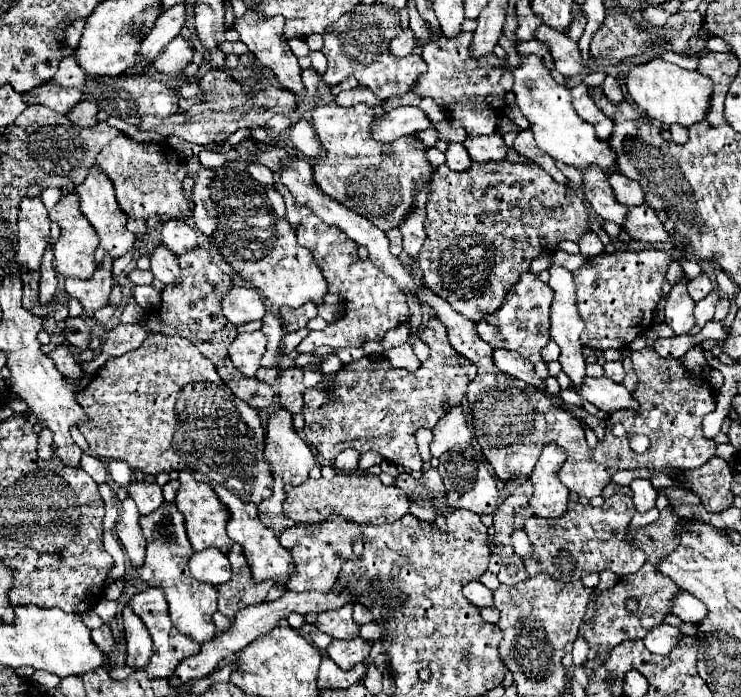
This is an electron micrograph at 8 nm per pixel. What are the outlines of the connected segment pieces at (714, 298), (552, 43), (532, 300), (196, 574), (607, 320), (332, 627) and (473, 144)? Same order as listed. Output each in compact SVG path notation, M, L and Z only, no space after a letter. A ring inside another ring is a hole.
M712 291L712 293L710 293L710 295L706 295L702 301L698 301L698 303L696 303L694 317L696 317L696 325L698 325L698 327L704 327L704 325L712 319L718 299L720 299L720 295L718 295L716 291Z
M540 25L534 33L536 41L546 41L550 55L554 59L554 69L562 73L564 77L576 77L588 73L588 67L582 65L580 49L574 41L568 39L568 35L562 35L560 31L554 31L552 27Z
M522 273L520 281L508 291L502 307L492 315L484 315L476 323L480 339L488 341L494 349L520 351L532 361L540 357L540 349L550 341L550 303L554 293L534 273Z
M214 547L194 553L190 557L188 567L194 579L210 583L210 585L220 585L230 579L230 561L226 555L222 555Z
M622 247L612 255L600 253L598 257L584 261L584 265L574 271L578 313L586 323L580 337L582 345L594 351L624 349L638 335L644 335L652 325L654 309L662 299L662 285L666 281L668 267L670 255L656 249L628 251Z
M352 605L338 607L334 611L324 611L318 613L316 625L322 633L330 635L332 639L354 639L360 635L360 627L352 619Z
M498 133L492 135L478 135L478 137L466 137L464 147L468 149L472 161L476 163L488 163L488 161L504 161L508 147L504 139Z

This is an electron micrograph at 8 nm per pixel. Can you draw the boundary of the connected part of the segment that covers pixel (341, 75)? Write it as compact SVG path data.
M358 5L350 15L338 19L334 27L324 35L322 53L328 59L328 69L322 75L324 85L334 87L346 77L354 75L360 85L368 87L378 99L402 97L414 85L414 79L426 71L426 63L420 55L408 55L406 59L392 59L388 45L390 39L400 31L398 9L386 5Z

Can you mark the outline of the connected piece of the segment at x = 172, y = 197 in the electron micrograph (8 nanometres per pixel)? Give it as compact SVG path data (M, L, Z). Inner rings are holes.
M120 135L110 141L98 153L98 165L108 171L120 209L130 217L156 217L168 215L170 219L188 219L192 215L192 201L182 191L182 179L186 173L186 157L178 155L170 145L136 143L134 139Z

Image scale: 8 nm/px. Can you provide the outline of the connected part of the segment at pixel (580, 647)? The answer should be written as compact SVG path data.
M578 637L576 639L576 643L574 643L574 649L572 649L572 657L574 657L574 665L582 665L584 661L586 661L586 655L588 655L588 645L584 643L584 639L582 637Z

